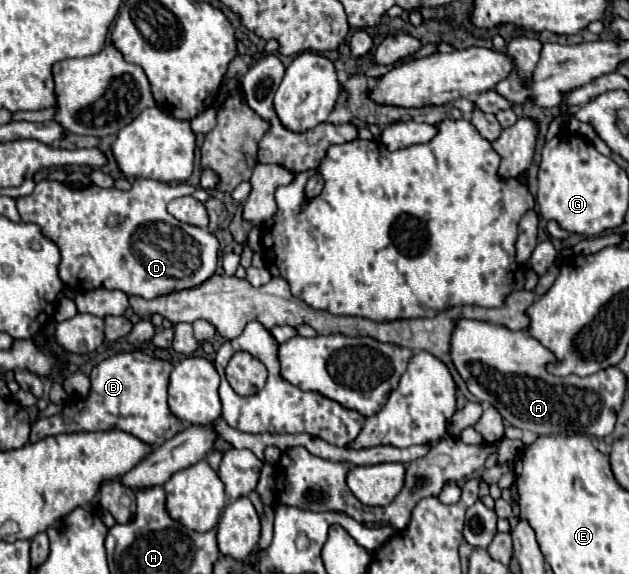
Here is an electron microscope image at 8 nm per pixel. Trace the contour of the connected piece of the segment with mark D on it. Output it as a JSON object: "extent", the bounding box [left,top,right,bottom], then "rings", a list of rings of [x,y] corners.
{"extent":[16,179,218,300],"rings":[[[136,179],[132,183],[132,189],[130,191],[118,191],[118,189],[102,189],[98,185],[88,185],[86,189],[72,189],[60,181],[40,181],[36,183],[32,195],[28,197],[20,197],[16,199],[16,205],[18,205],[18,213],[22,217],[24,223],[36,223],[40,225],[44,237],[48,237],[50,241],[54,241],[60,249],[60,265],[58,265],[58,275],[62,279],[62,283],[68,287],[68,289],[76,289],[80,287],[82,291],[88,291],[88,289],[120,289],[124,291],[126,295],[140,295],[140,297],[146,300],[152,300],[160,295],[168,295],[168,293],[174,293],[174,291],[180,291],[180,289],[192,289],[196,285],[202,285],[204,281],[208,281],[214,273],[216,273],[216,267],[218,267],[218,239],[206,231],[206,229],[200,229],[200,227],[194,227],[194,225],[188,225],[188,223],[180,223],[176,221],[174,217],[168,215],[166,211],[166,205],[170,203],[170,199],[176,199],[176,197],[182,197],[182,195],[188,195],[188,193],[194,193],[198,187],[194,185],[186,185],[186,183],[180,183],[180,185],[166,185],[166,183],[160,183],[160,181],[154,181],[154,179]]]}

